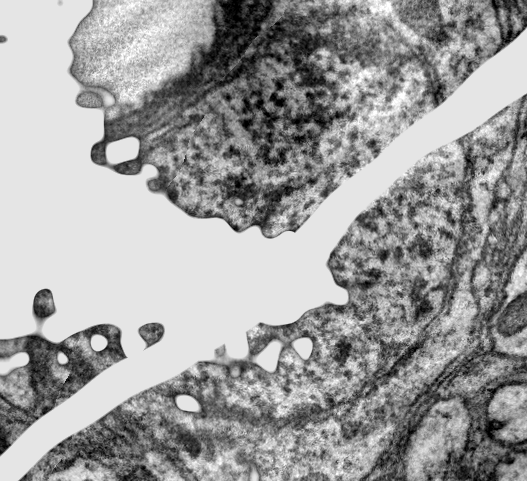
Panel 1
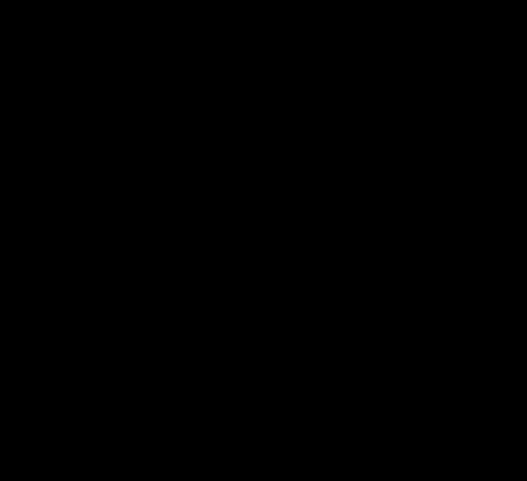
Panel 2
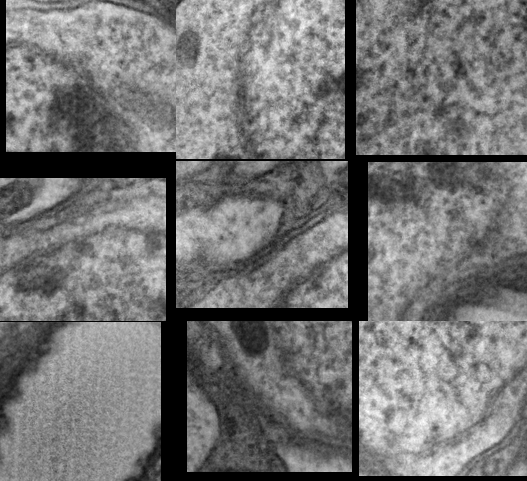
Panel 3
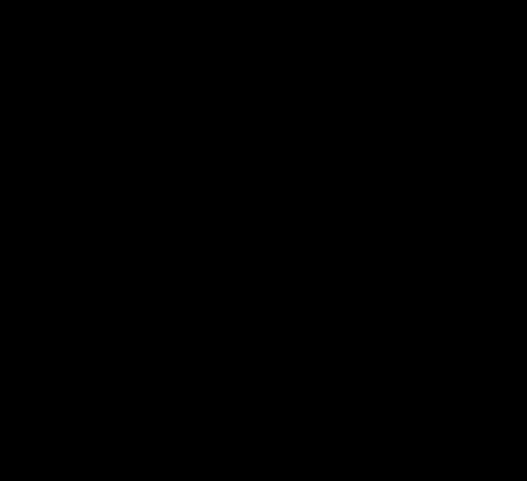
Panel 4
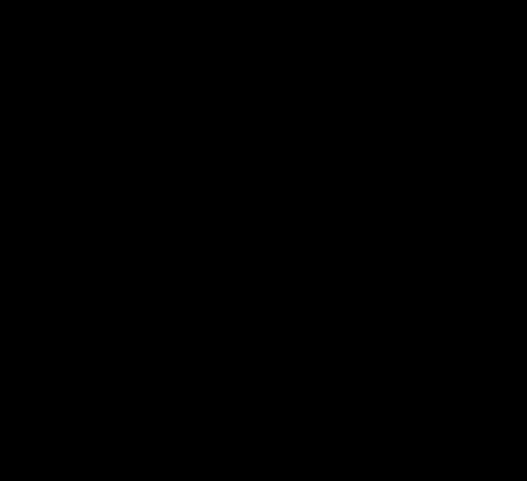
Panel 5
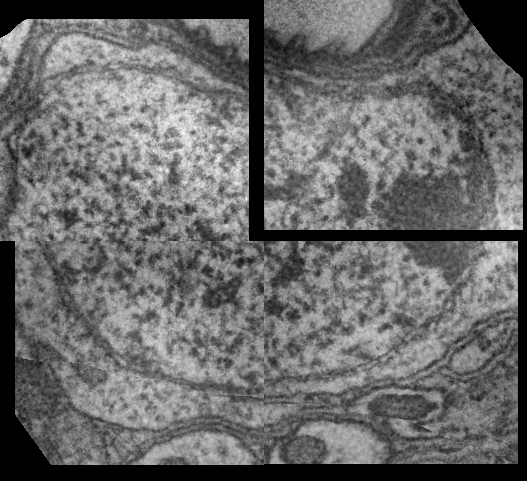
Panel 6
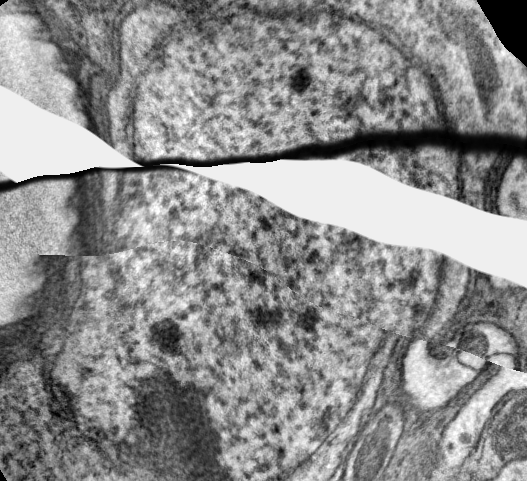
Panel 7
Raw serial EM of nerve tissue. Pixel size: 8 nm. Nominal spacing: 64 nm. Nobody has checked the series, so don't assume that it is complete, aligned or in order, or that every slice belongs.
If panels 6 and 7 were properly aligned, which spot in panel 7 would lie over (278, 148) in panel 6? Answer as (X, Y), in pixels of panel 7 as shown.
(157, 250)

